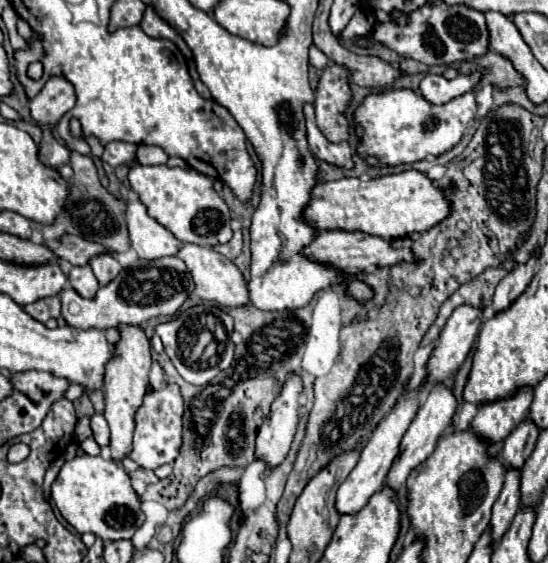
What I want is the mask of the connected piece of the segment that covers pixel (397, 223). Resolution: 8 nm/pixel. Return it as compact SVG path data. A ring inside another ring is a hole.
M404 170L362 182L360 178L340 178L318 182L310 192L310 202L302 212L302 220L314 230L348 230L364 232L380 238L400 238L410 232L424 232L448 216L448 202L432 180L422 172Z

